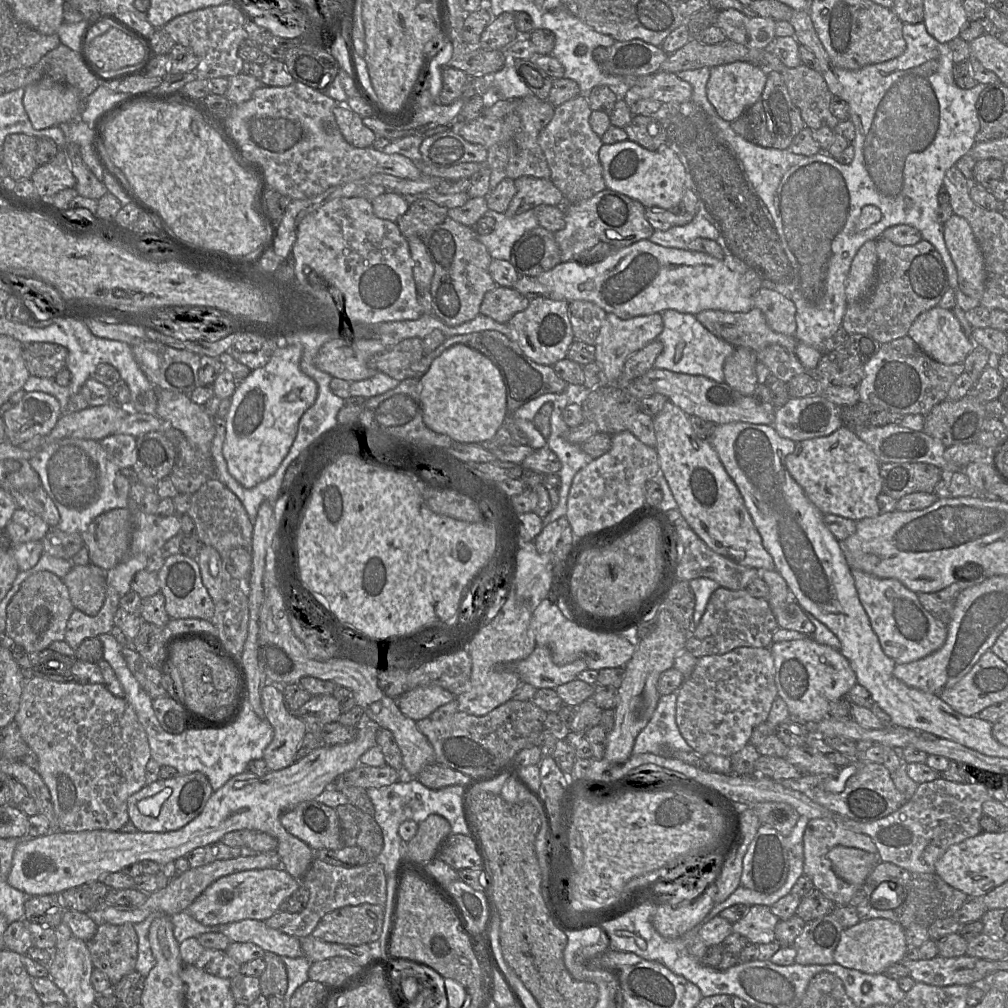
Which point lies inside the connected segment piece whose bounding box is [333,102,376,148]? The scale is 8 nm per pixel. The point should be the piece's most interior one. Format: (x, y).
(351, 125)

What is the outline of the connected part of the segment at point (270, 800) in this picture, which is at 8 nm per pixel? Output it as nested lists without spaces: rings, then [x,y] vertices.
[[[364,719],[357,726],[355,738],[345,744],[320,745],[308,755],[295,761],[286,768],[270,771],[264,776],[257,776],[248,772],[230,778],[220,789],[213,791],[202,812],[187,825],[176,831],[164,833],[150,833],[136,831],[133,833],[113,832],[108,830],[90,830],[81,832],[50,831],[36,838],[25,837],[16,847],[12,866],[7,877],[7,883],[30,896],[58,895],[61,892],[94,881],[102,881],[109,873],[120,872],[125,867],[150,860],[161,867],[185,857],[192,850],[219,842],[228,832],[236,830],[250,830],[267,833],[278,841],[277,854],[281,859],[281,866],[296,880],[301,880],[313,861],[313,850],[302,840],[290,834],[281,824],[280,816],[301,802],[314,800],[341,774],[354,769],[359,764],[359,758],[368,749],[377,745],[376,733],[380,727],[373,721]]]

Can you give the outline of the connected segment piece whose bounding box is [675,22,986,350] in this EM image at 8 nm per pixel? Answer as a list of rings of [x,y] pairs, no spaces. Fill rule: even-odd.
[[[923,22],[903,23],[905,51],[898,57],[870,64],[858,70],[846,70],[835,66],[835,74],[842,85],[841,96],[849,106],[849,119],[855,127],[854,158],[849,165],[840,164],[827,152],[805,156],[788,149],[766,148],[745,140],[738,135],[730,122],[719,116],[707,97],[706,84],[710,68],[685,70],[675,73],[692,87],[691,101],[709,117],[721,139],[734,151],[743,163],[744,169],[757,193],[767,205],[780,237],[782,247],[793,268],[793,277],[784,287],[772,285],[775,290],[792,300],[796,307],[796,333],[798,342],[820,350],[825,339],[842,326],[847,307],[845,294],[850,266],[860,247],[867,241],[877,240],[882,233],[895,225],[906,224],[916,228],[923,240],[931,243],[940,254],[948,274],[948,282],[956,297],[956,305],[969,311],[980,305],[980,301],[966,296],[959,288],[957,270],[946,247],[943,226],[938,222],[938,193],[949,168],[968,154],[976,143],[975,135],[980,124],[976,102],[985,89],[977,83],[969,89],[962,89],[953,79],[954,63],[947,43],[940,43],[926,30]],[[874,205],[881,211],[881,219],[866,230],[855,232],[856,221],[864,206]]]

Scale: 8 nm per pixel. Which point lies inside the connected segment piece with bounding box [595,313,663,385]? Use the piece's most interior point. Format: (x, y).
(617, 339)

